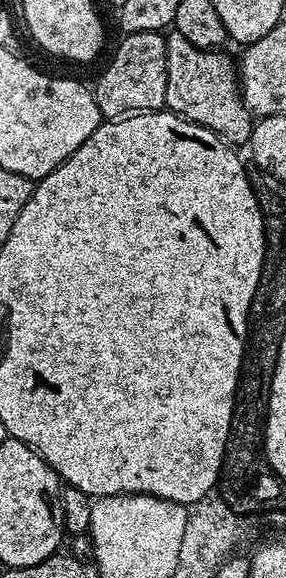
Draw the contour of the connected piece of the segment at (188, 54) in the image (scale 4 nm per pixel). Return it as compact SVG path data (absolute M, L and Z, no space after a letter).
M170 30L165 40L167 53L167 97L165 107L193 123L211 129L230 145L248 144L254 116L245 108L241 96L239 67L225 49L197 48L177 31Z

